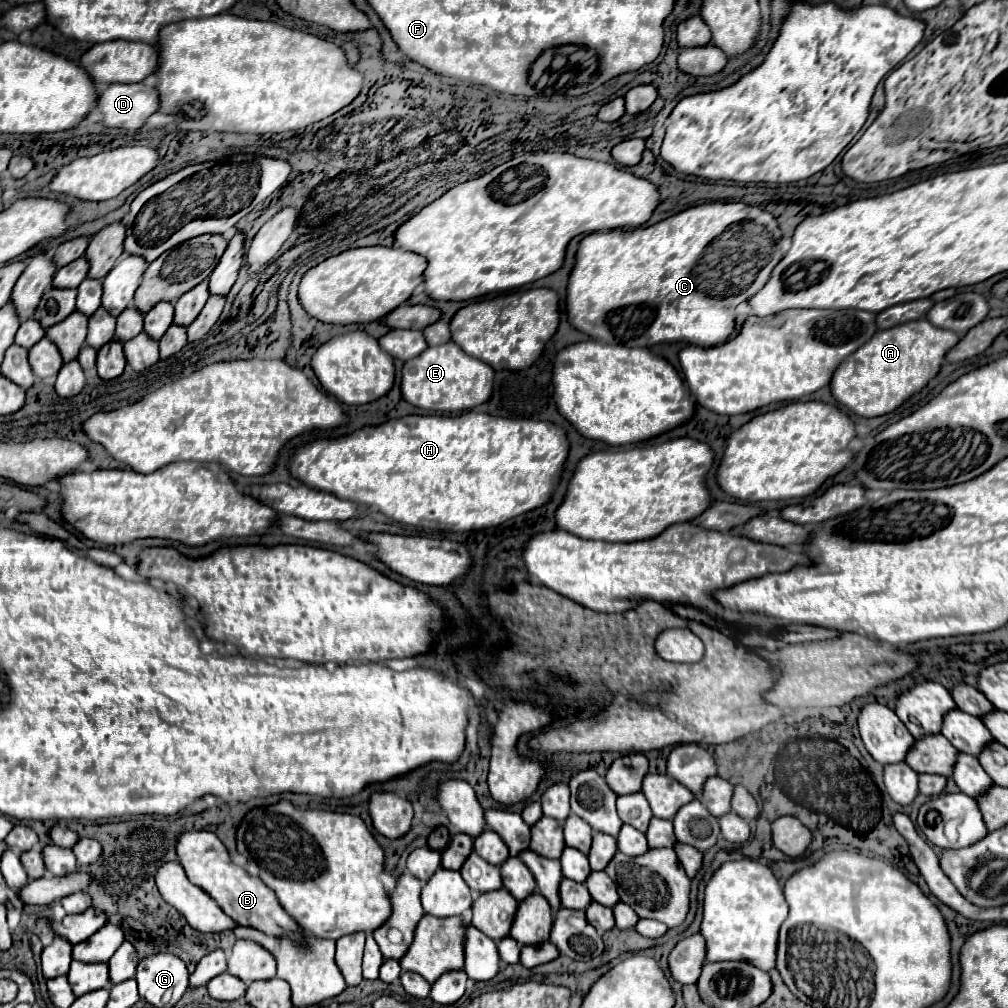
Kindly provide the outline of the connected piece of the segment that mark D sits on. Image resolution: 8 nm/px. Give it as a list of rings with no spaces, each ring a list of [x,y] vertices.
[[[145,82],[111,84],[97,96],[97,110],[103,114],[101,124],[127,130],[141,128],[157,104],[157,90]]]

